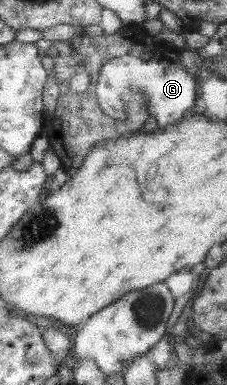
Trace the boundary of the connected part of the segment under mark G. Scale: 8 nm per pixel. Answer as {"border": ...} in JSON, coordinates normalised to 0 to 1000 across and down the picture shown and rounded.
{"border":[[[577,143],[524,145],[480,156],[458,184],[441,192],[441,208],[423,236],[445,281],[502,309],[555,312],[559,265],[551,247],[577,236],[621,234],[639,242],[639,283],[656,288],[696,322],[696,330],[727,332],[767,325],[837,296],[837,286],[868,265],[868,200],[833,190],[789,156],[656,156],[630,158]]]}

